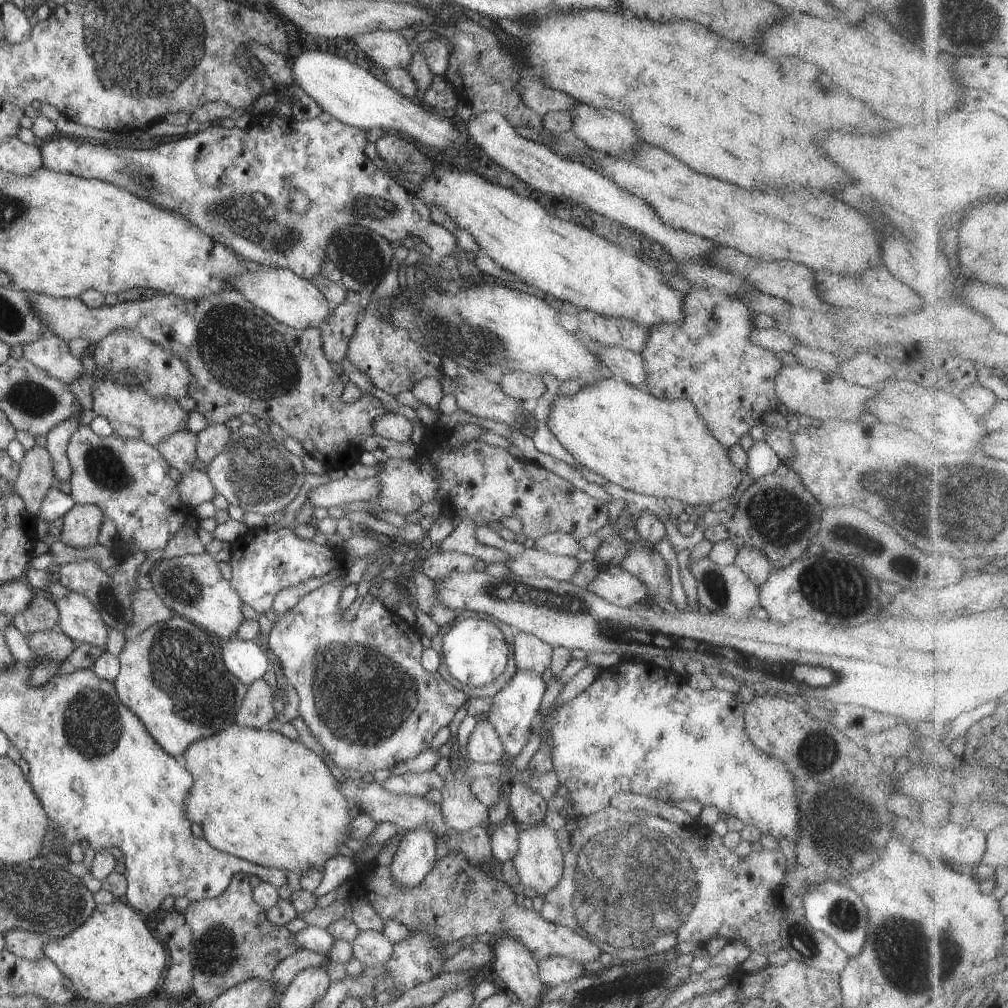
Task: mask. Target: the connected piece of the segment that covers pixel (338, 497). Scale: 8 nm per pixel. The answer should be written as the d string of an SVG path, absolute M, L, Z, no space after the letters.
M375 476L363 480L343 477L321 484L307 494L307 502L315 508L328 509L354 502L374 502L379 496L379 482Z

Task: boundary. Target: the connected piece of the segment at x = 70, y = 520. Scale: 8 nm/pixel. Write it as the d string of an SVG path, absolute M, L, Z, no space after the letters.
M75 504L61 518L59 541L66 546L83 548L97 543L103 514L97 506Z

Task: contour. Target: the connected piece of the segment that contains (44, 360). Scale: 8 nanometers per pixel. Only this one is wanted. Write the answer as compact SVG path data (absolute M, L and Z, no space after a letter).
M47 334L40 341L26 343L22 346L22 359L27 359L38 370L51 378L73 383L80 374L80 360L67 348L67 341Z

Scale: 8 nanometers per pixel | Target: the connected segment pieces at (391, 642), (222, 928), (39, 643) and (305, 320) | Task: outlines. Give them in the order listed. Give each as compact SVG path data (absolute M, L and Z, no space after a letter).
M339 576L335 579L322 584L319 588L312 590L309 594L299 597L299 601L293 608L289 608L285 614L281 614L279 619L272 624L271 632L267 639L267 645L270 652L277 657L283 676L287 679L287 683L293 686L299 697L299 706L297 706L297 716L301 717L303 723L308 728L310 734L317 743L322 747L327 759L332 760L332 764L339 772L353 770L364 775L373 774L377 770L391 770L395 764L408 761L417 756L419 752L426 750L435 733L442 727L448 726L455 712L463 705L467 699L459 690L450 686L439 672L427 672L420 662L423 646L421 646L420 635L416 632L414 625L409 625L403 618L386 608L375 596L367 593L359 605L359 610L355 614L353 620L346 622L341 618L344 610L337 608L337 603L341 592L345 587L343 577Z
M244 873L235 874L218 896L190 902L185 909L184 920L192 934L192 993L201 1003L213 1000L246 979L268 979L271 970L283 958L300 950L292 933L284 926L273 926L267 921L266 912L253 900L249 876Z
M58 628L29 634L26 640L36 658L42 657L53 662L62 663L74 650L72 640Z
M273 266L255 270L255 272L245 272L239 274L237 278L229 280L231 286L235 286L238 294L241 294L247 302L251 302L255 308L263 310L274 320L293 328L293 330L305 330L309 326L315 327L315 324L327 322L329 314L333 312L329 302L325 300L323 294L313 286L310 281L304 280L299 276L283 268Z

